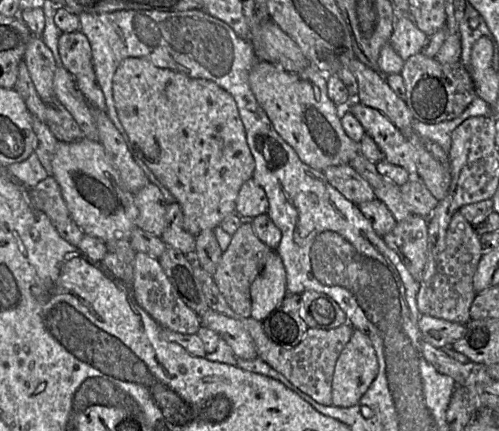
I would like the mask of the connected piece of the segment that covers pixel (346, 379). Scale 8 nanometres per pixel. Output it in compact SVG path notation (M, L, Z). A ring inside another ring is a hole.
M354 329L342 350L332 379L332 405L354 406L368 390L378 373L378 360L367 336Z

